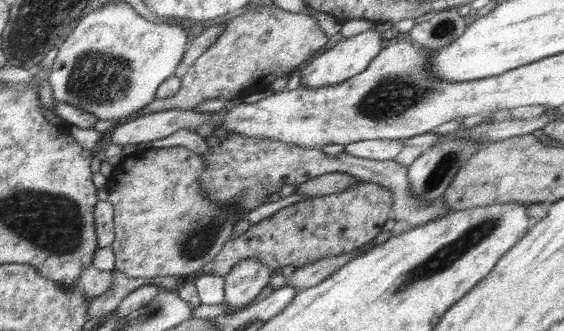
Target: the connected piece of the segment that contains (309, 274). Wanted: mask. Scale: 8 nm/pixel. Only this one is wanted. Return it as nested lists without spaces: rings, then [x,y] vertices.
[[[366,243],[349,253],[325,257],[319,261],[310,263],[309,265],[296,268],[296,271],[286,278],[286,285],[301,290],[309,289],[310,287],[317,285],[320,281],[323,281],[326,277],[329,277],[329,275],[334,271],[337,271],[340,267],[343,267],[343,265],[348,261],[351,261],[354,257],[365,253],[369,247],[371,247],[371,244]]]

